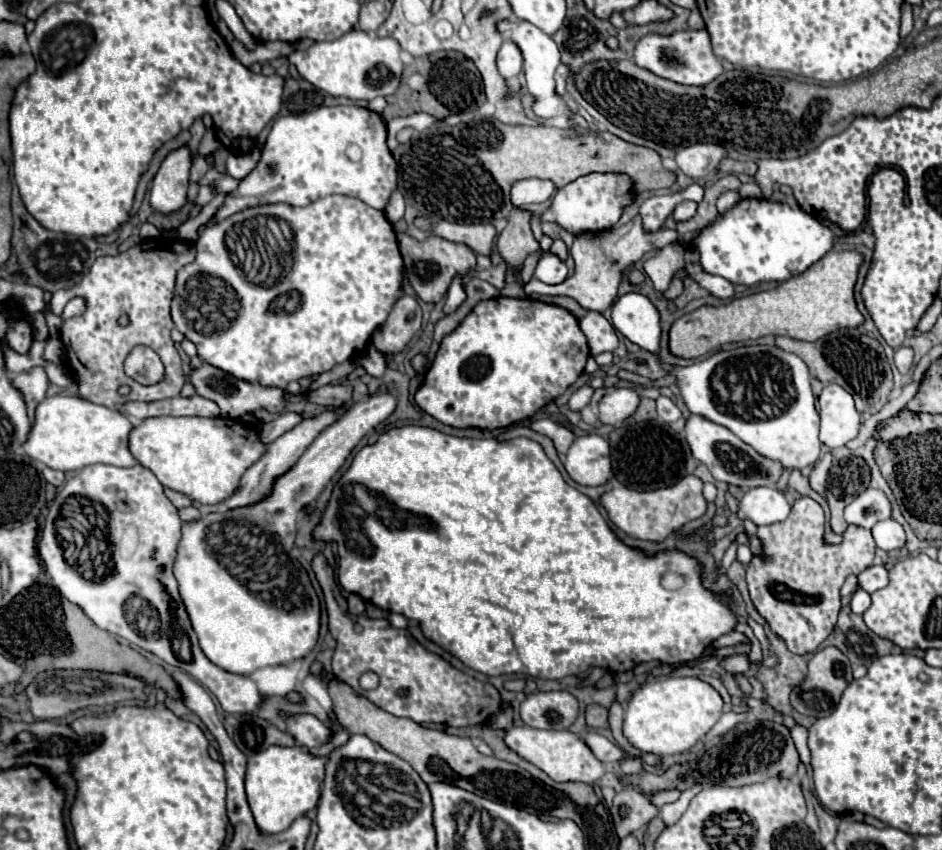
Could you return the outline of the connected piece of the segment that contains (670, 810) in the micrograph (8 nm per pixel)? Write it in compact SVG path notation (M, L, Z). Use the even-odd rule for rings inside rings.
M696 782L694 786L686 788L686 790L680 790L680 798L678 798L674 804L666 804L666 806L662 806L662 808L660 808L660 818L664 820L664 824L666 824L666 826L672 826L674 822L678 822L680 816L684 814L684 810L688 808L692 796L696 796L702 788L703 786L701 782Z

